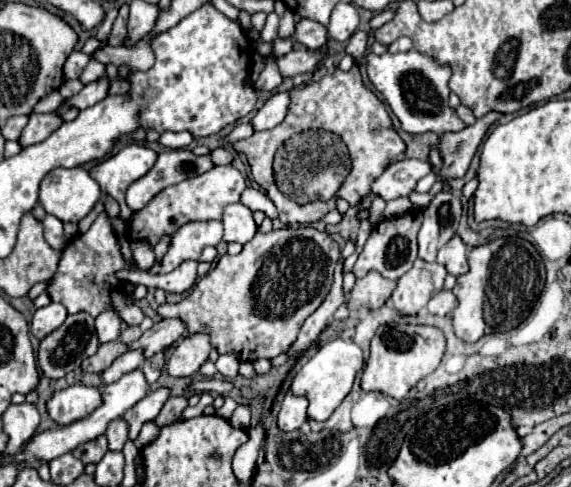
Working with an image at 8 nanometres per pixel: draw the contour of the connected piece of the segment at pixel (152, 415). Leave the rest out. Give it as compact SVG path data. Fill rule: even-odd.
M157 388L123 414L123 420L129 424L130 440L134 441L137 438L137 434L145 422L155 422L163 404L169 400L169 396L171 396L169 388Z

